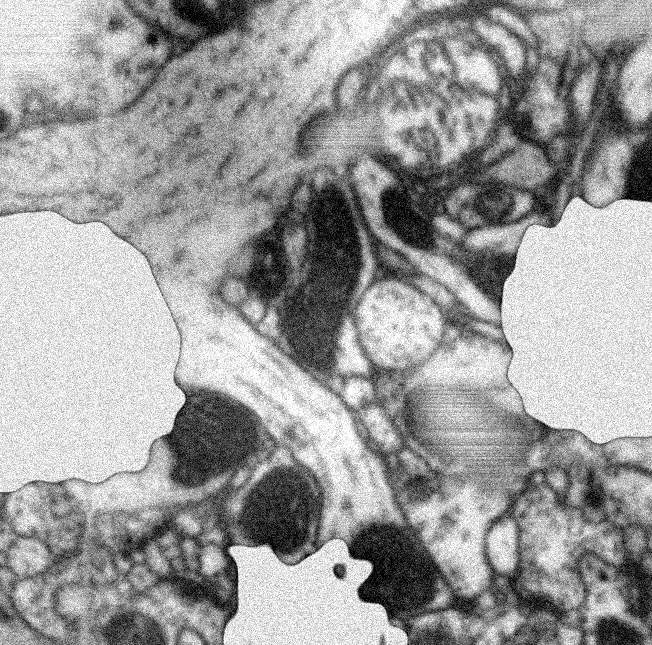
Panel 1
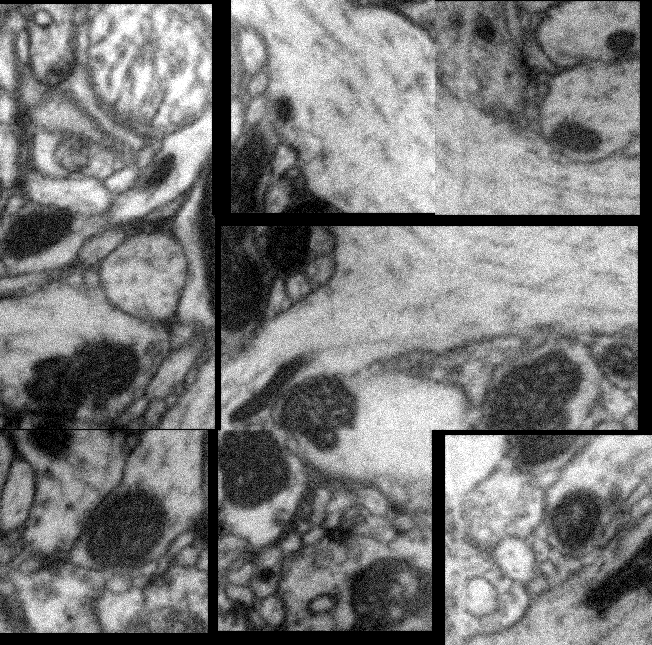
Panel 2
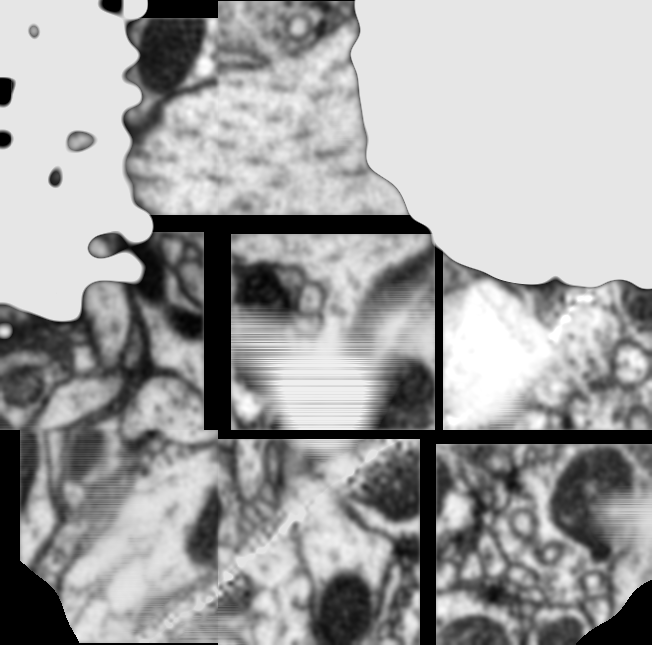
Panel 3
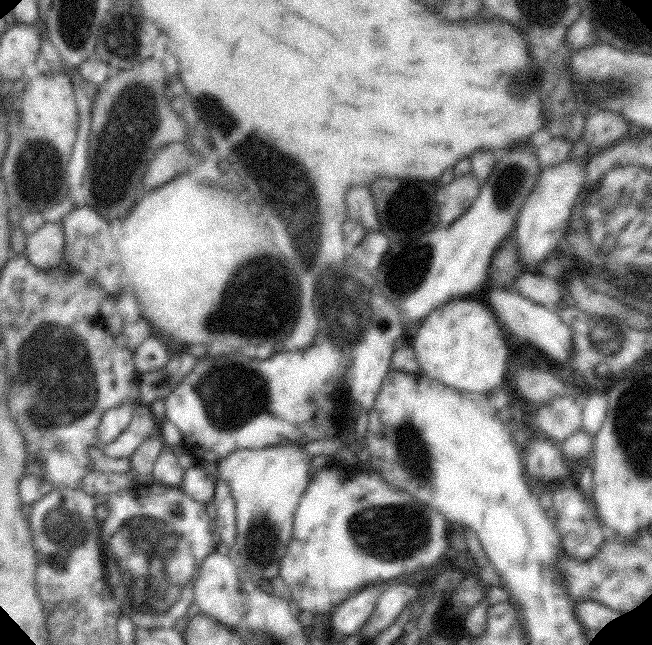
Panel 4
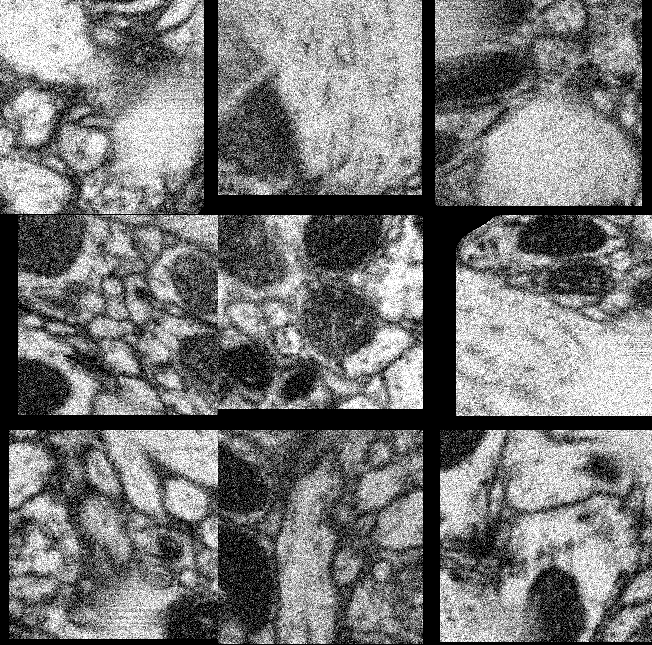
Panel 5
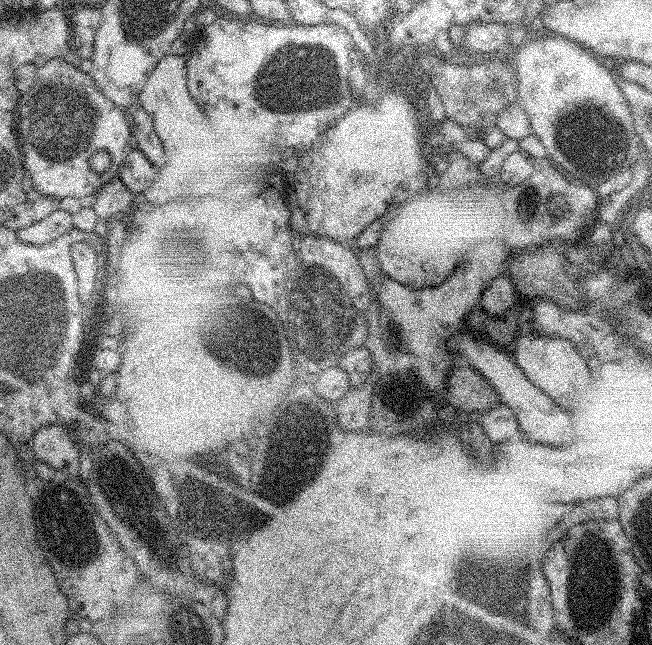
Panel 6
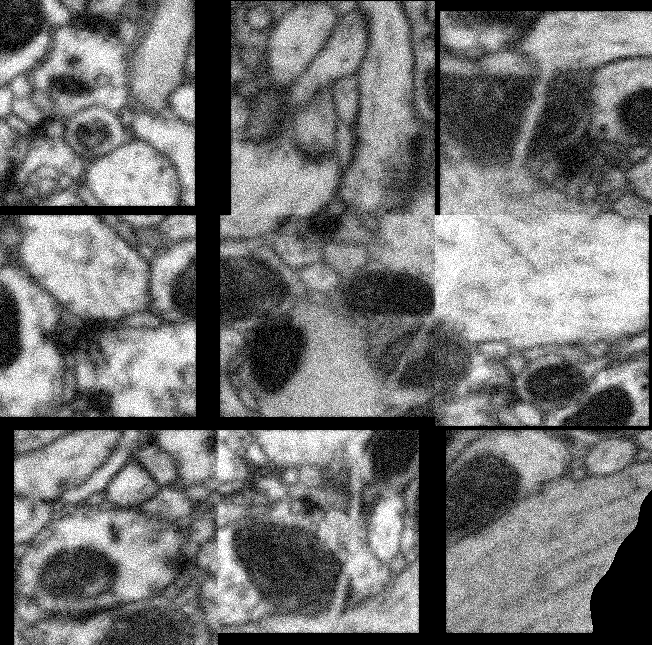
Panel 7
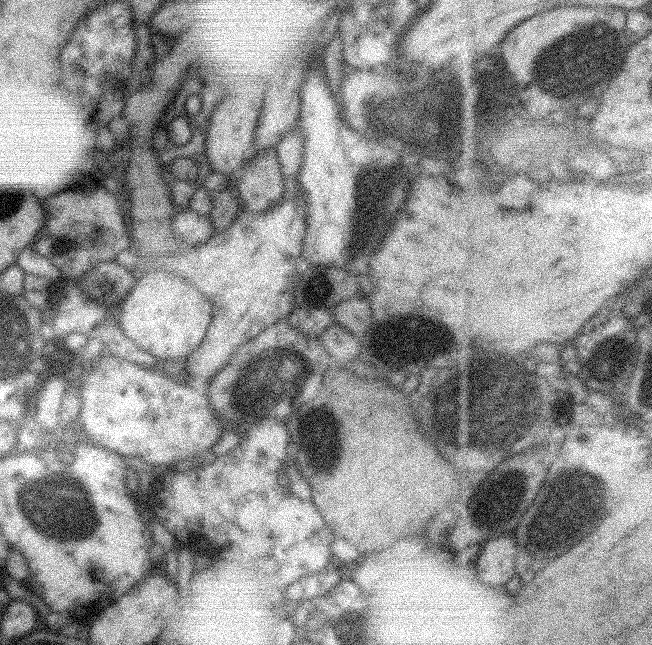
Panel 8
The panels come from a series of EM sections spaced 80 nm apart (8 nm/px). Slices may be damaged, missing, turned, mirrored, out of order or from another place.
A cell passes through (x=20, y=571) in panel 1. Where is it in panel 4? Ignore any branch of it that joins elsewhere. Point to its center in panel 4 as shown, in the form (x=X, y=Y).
(x=45, y=247)

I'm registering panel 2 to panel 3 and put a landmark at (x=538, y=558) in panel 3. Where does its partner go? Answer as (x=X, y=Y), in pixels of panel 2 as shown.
(x=300, y=603)

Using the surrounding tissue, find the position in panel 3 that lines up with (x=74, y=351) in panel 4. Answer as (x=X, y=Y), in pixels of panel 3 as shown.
(x=575, y=466)

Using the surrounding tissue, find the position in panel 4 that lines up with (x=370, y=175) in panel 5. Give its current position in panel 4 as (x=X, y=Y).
(x=452, y=128)

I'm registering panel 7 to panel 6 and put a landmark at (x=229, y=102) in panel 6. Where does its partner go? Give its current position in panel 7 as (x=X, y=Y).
(x=17, y=393)

